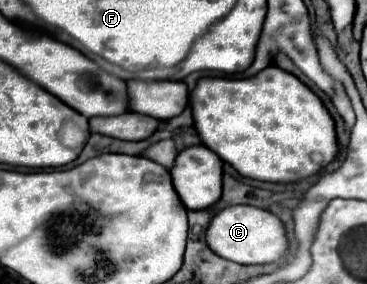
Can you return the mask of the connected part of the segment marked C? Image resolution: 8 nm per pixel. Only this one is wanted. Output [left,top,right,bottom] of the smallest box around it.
[206,205,288,265]

